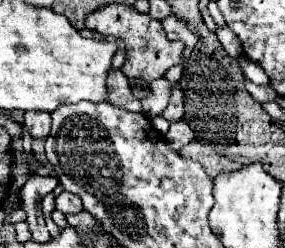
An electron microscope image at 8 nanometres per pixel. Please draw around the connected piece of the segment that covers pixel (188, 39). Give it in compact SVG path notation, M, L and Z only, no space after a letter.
M168 16L162 20L162 26L166 30L168 40L182 40L186 44L187 49L192 50L196 46L196 36L188 30L188 26L178 20L176 16Z

